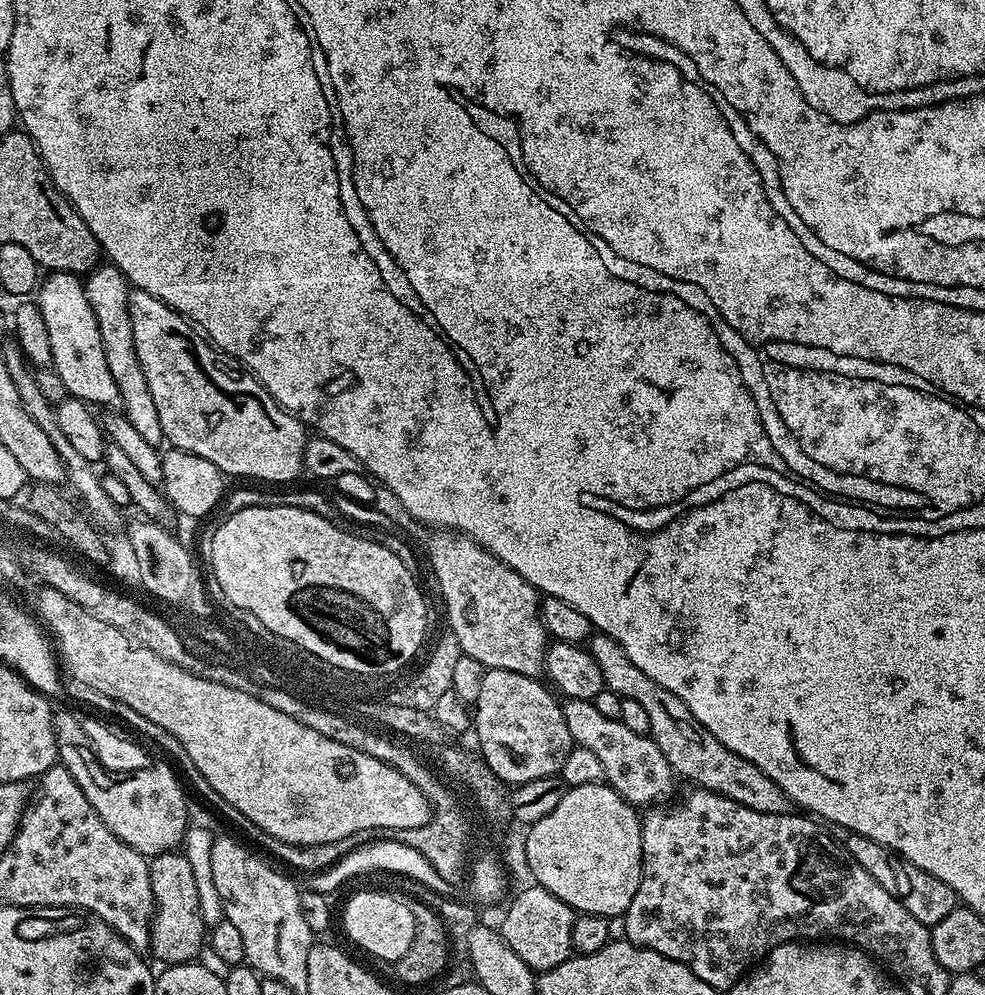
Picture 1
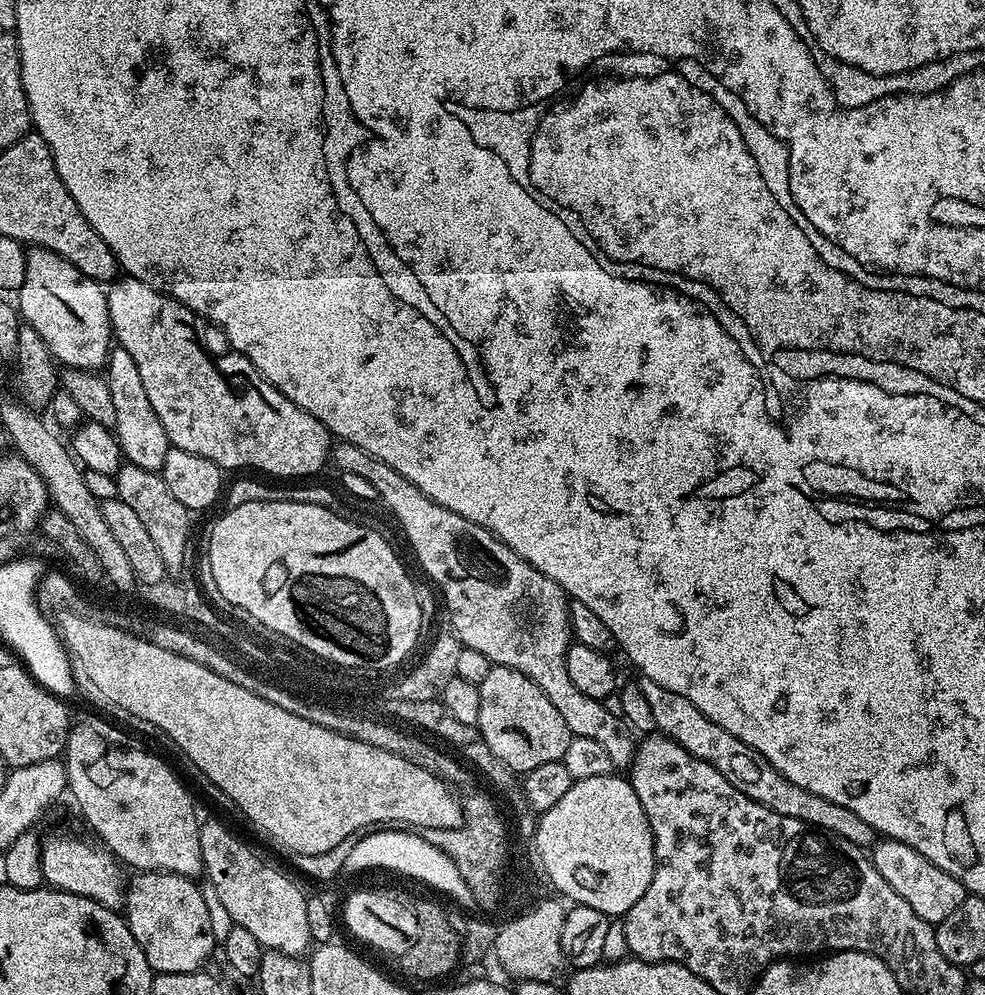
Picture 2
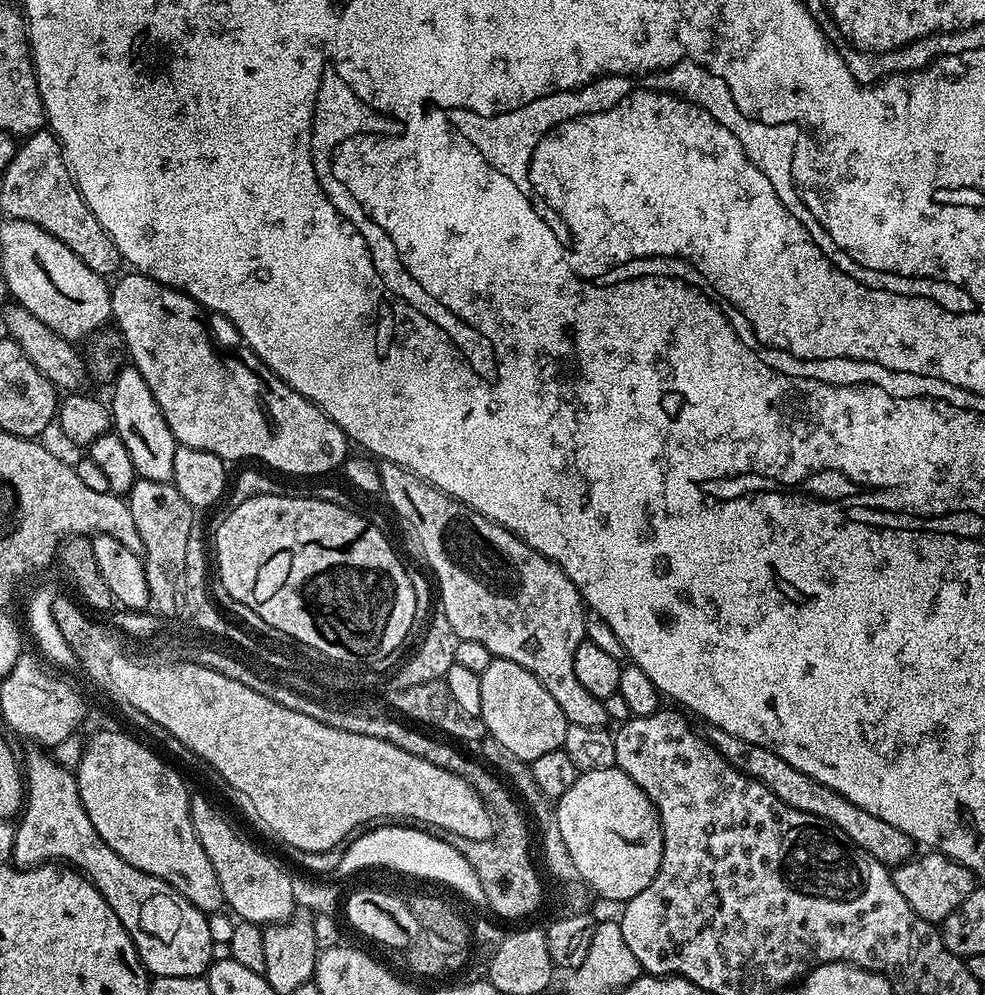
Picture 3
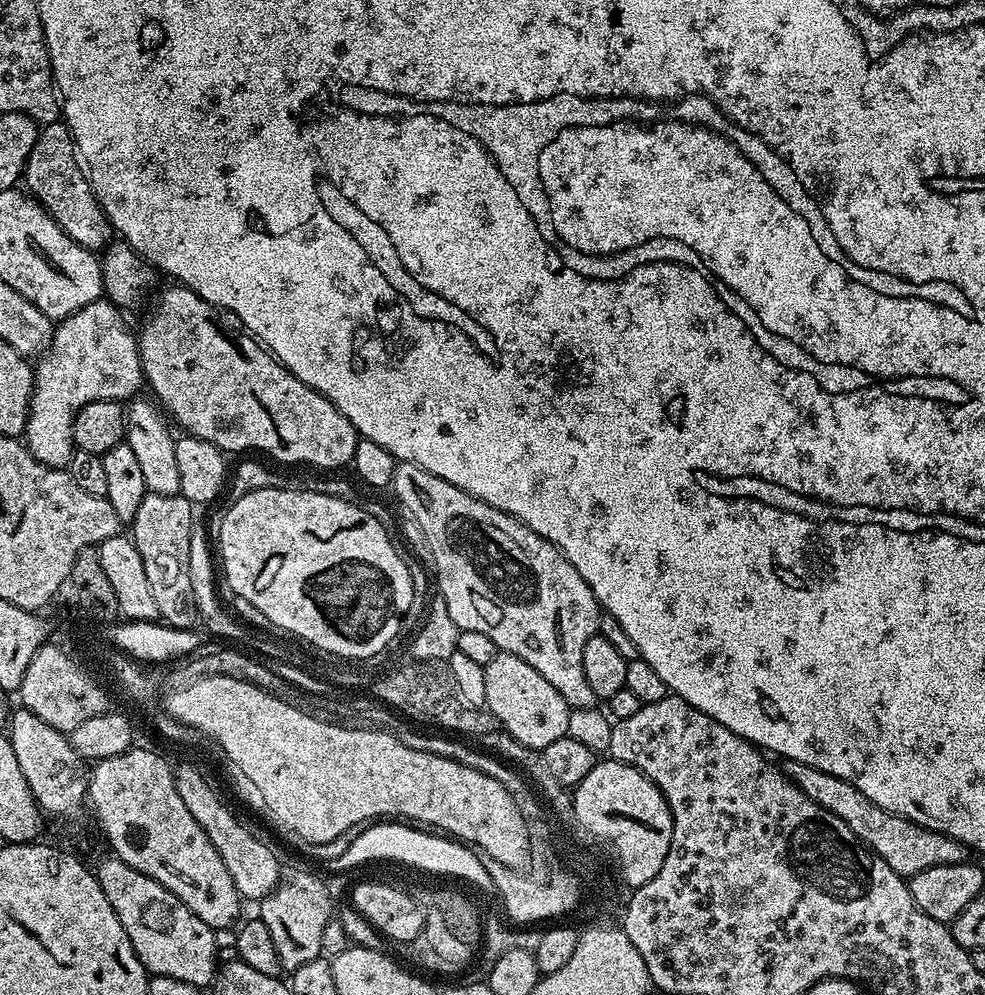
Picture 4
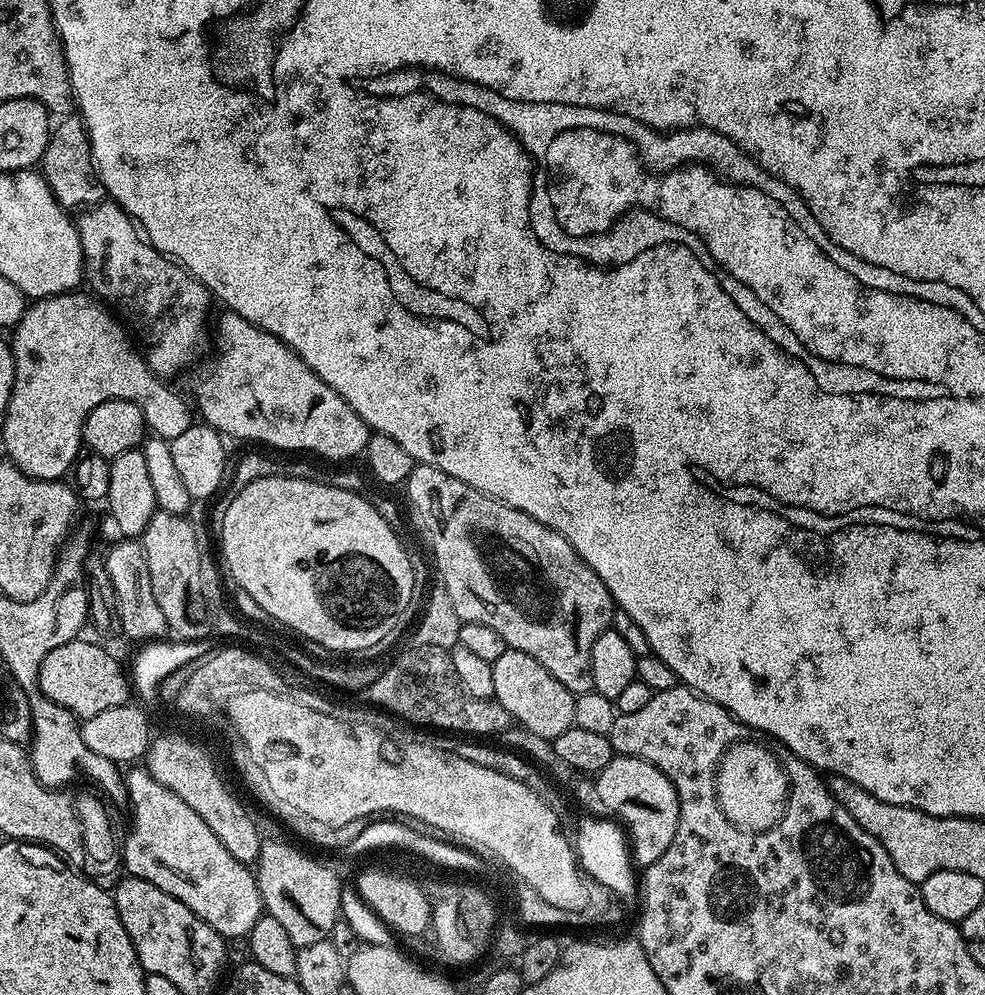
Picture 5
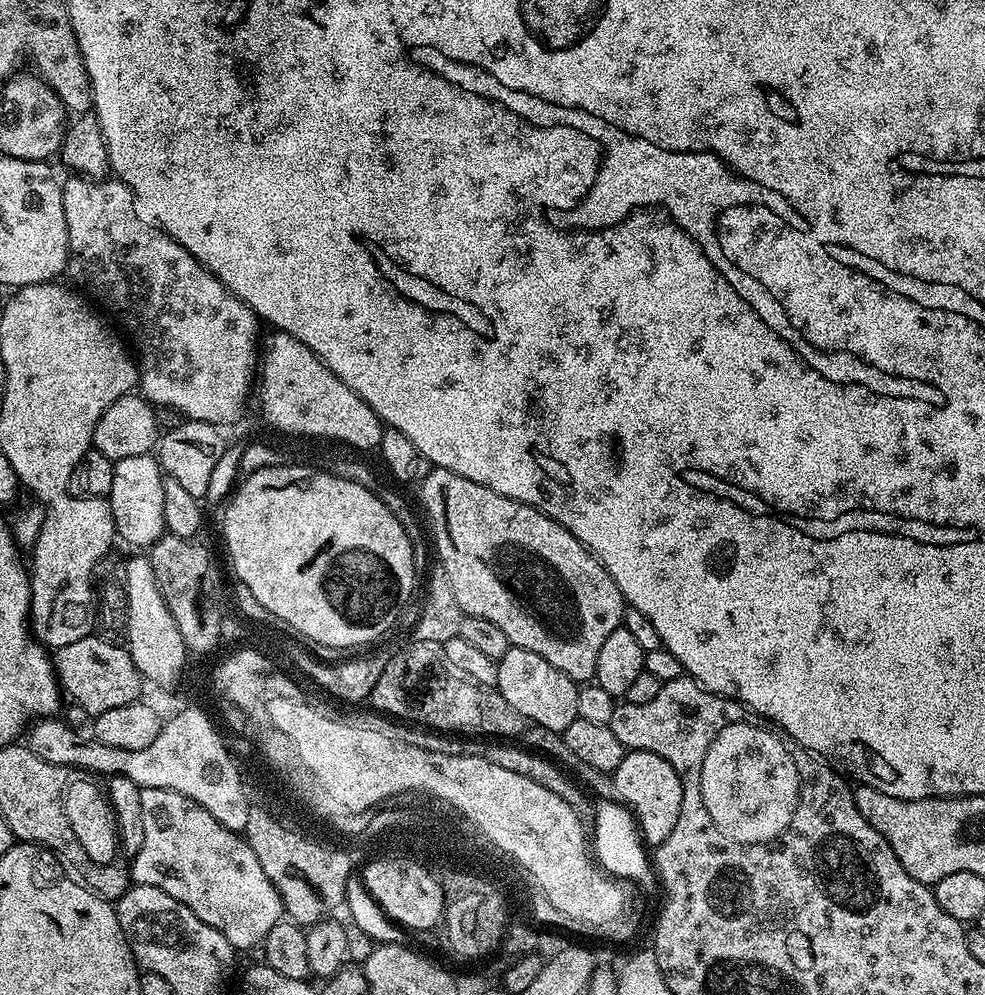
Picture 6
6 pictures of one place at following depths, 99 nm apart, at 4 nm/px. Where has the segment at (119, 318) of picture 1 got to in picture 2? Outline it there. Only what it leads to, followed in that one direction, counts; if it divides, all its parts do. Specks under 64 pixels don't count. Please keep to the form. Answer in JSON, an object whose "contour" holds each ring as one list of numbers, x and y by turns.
{"contour":[[119,346,113,347,108,353,106,379,110,398,114,401,114,418,116,419,116,440,120,444,125,461,134,466,142,466,142,470,160,472,166,462,166,454,170,447,166,430,162,430,162,422,158,422,158,414,154,414,154,406,150,406,150,397,138,374,138,365,134,358,126,354]]}

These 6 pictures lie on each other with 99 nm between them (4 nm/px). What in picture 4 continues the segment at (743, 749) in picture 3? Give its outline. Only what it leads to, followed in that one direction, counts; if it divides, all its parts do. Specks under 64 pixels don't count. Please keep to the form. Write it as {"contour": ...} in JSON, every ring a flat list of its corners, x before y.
{"contour":[[784,760,782,771,789,780,796,783,802,794,806,794,806,798,830,810,830,814,838,814,838,818,842,818,842,822,846,822,846,826,854,830,856,837,899,876,907,878,922,870,930,870,930,866,965,863,966,849,959,840,951,840,941,832,923,828,906,818,882,810,882,806,878,806,878,802,870,802,870,798,866,798,866,794,862,794,858,786,842,778,834,778,834,774,826,774,826,770,811,768,793,760]]}

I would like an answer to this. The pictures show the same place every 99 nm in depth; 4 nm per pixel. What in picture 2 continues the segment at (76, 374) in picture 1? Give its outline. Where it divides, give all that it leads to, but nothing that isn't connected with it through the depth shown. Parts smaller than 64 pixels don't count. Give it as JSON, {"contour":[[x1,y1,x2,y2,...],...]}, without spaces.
{"contour":[[33,247,27,253,26,278,18,293,18,311,23,323,32,328,42,338,53,361,64,368,74,368,78,372,96,372,108,362,108,353,114,344,112,323,108,313,108,297,101,281,86,278,66,258,45,248]]}

